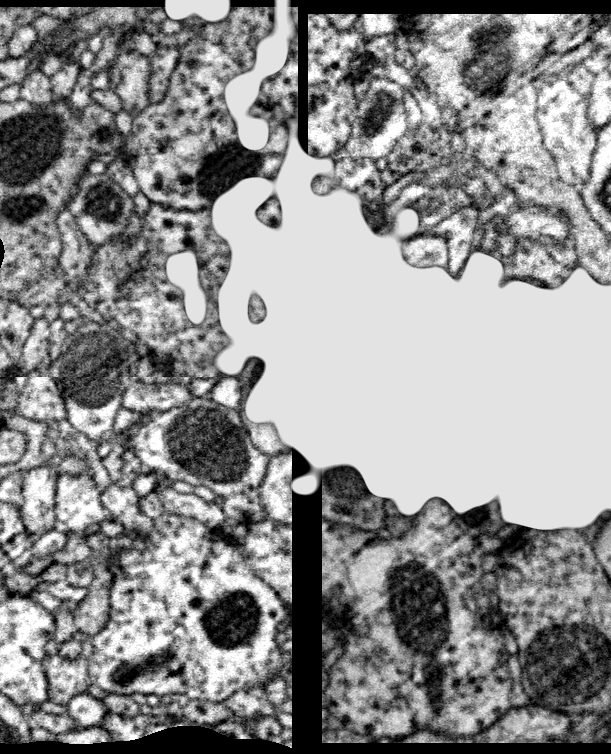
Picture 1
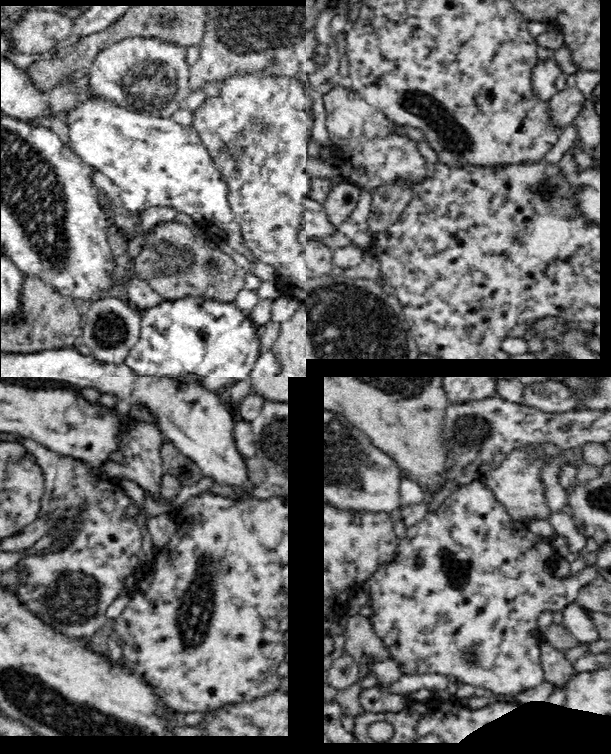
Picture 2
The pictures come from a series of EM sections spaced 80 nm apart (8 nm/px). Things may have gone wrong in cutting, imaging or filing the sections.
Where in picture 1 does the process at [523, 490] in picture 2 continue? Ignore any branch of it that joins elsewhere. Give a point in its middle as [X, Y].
[183, 504]

